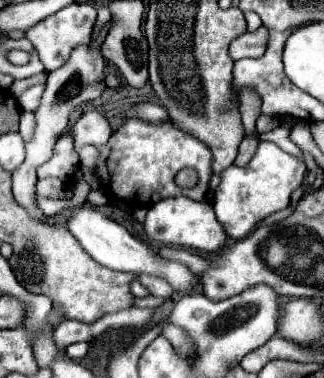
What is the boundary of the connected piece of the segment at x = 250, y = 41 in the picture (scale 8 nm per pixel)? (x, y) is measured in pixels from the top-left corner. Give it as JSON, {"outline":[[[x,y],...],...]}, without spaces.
{"outline":[[[265,26],[257,28],[255,32],[243,32],[239,38],[235,38],[231,42],[229,54],[233,60],[241,60],[241,58],[259,58],[269,42],[269,30]]]}

